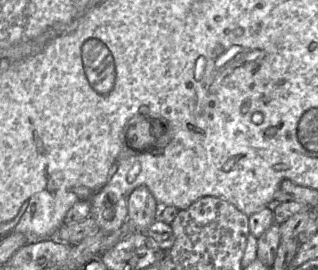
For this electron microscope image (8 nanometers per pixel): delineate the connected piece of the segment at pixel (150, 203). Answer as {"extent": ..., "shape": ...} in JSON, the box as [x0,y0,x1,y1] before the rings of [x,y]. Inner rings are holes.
{"extent":[127,186,160,232],"shape":[[[146,186],[135,188],[127,197],[128,222],[136,232],[146,232],[158,218],[160,205]]]}

